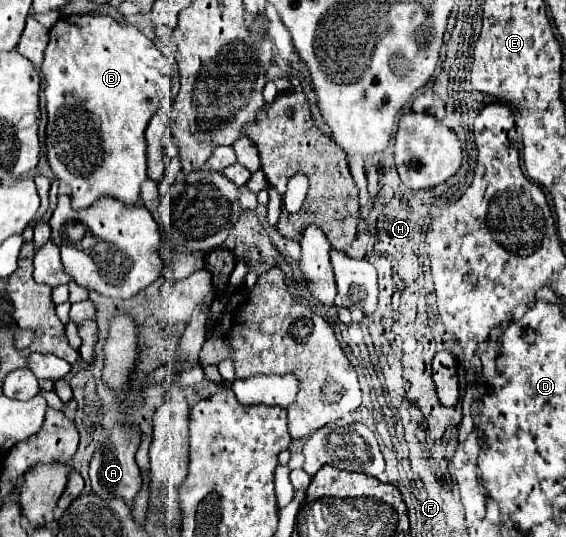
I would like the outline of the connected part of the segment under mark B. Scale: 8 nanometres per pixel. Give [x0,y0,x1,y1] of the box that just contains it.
[42,16,172,210]

